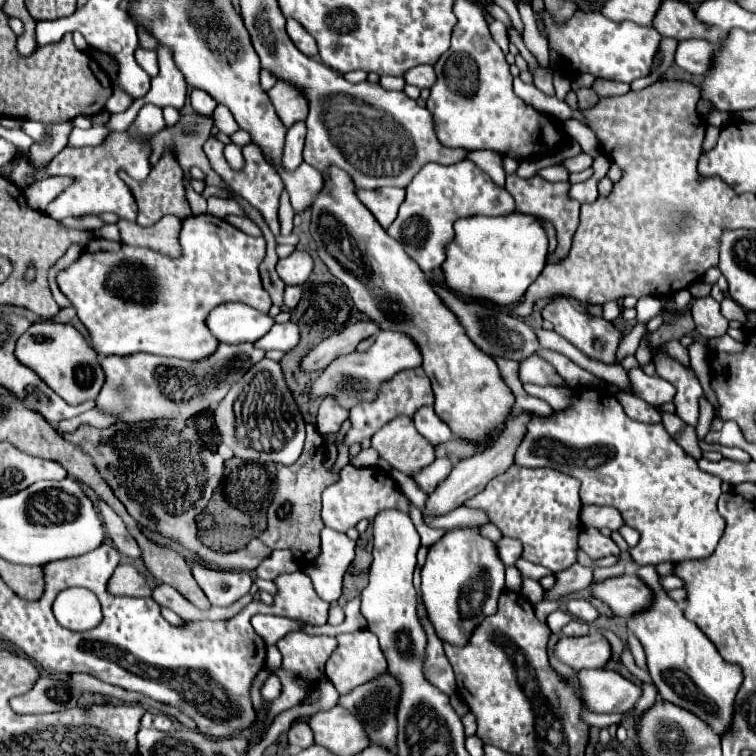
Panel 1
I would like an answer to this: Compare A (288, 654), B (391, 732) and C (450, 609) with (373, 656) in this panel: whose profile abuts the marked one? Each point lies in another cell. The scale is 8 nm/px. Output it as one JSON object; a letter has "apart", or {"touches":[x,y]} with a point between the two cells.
{"A":{"touches":[329,657]},"B":{"touches":[363,683]},"C":"apart"}

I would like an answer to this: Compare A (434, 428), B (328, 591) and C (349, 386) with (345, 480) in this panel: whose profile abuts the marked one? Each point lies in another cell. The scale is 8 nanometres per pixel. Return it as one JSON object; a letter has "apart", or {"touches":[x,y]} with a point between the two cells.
{"A":"apart","B":{"touches":[333,529]},"C":"apart"}

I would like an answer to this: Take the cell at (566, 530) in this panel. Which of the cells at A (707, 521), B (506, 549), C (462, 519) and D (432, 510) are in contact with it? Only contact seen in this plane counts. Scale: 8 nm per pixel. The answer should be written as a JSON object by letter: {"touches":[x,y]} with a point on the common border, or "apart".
{"A":{"touches":[557,470]},"B":{"touches":[519,540]},"C":{"touches":[479,508]},"D":{"touches":[487,483]}}

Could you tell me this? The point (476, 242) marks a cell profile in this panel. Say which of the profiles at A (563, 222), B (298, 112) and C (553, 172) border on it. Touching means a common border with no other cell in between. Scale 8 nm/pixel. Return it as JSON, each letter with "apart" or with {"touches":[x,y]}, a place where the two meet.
{"A":{"touches":[527,213]},"B":"apart","C":"apart"}

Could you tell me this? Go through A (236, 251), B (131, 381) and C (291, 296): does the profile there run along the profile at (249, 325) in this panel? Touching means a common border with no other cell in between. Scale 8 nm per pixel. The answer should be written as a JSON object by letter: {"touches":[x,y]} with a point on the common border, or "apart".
{"A":{"touches":[228,302]},"B":{"touches":[236,344]},"C":"apart"}

